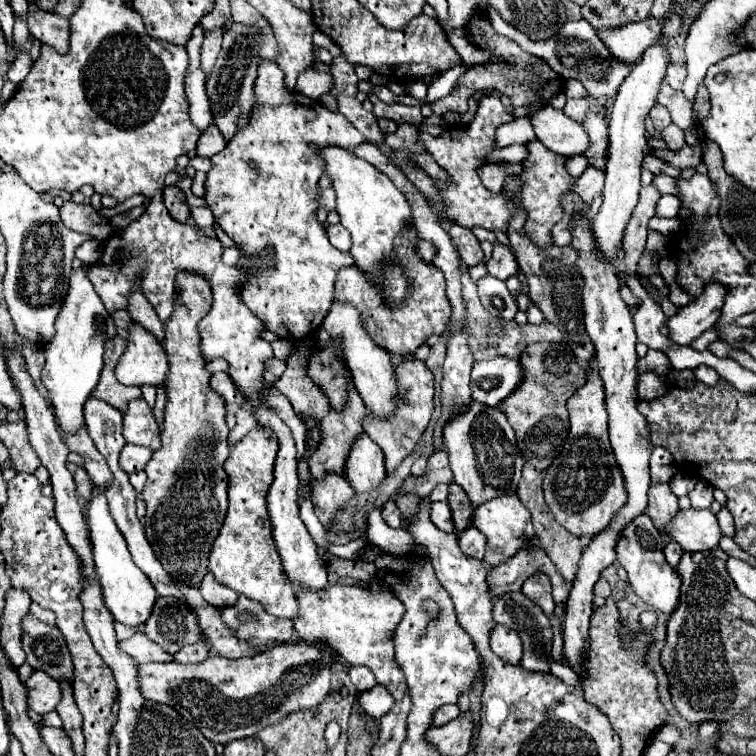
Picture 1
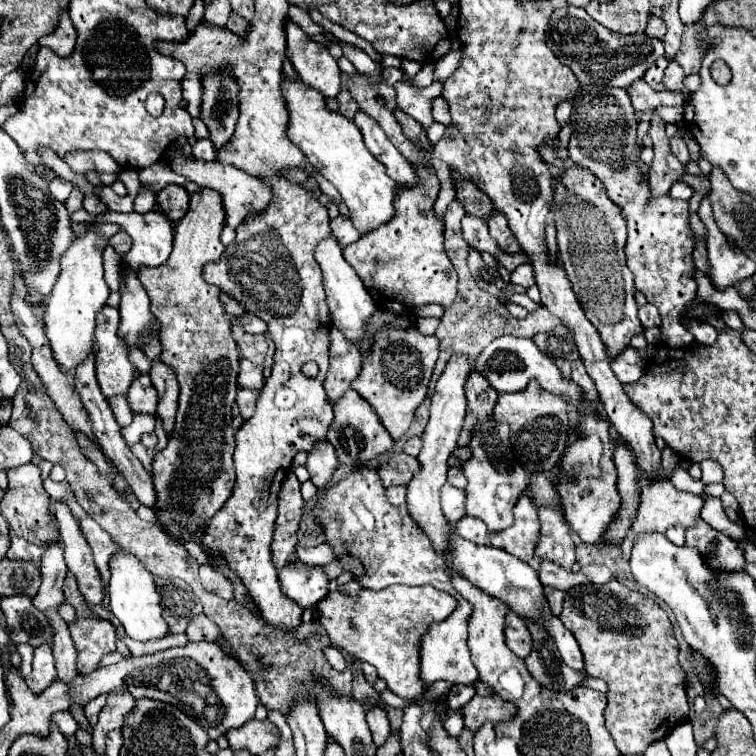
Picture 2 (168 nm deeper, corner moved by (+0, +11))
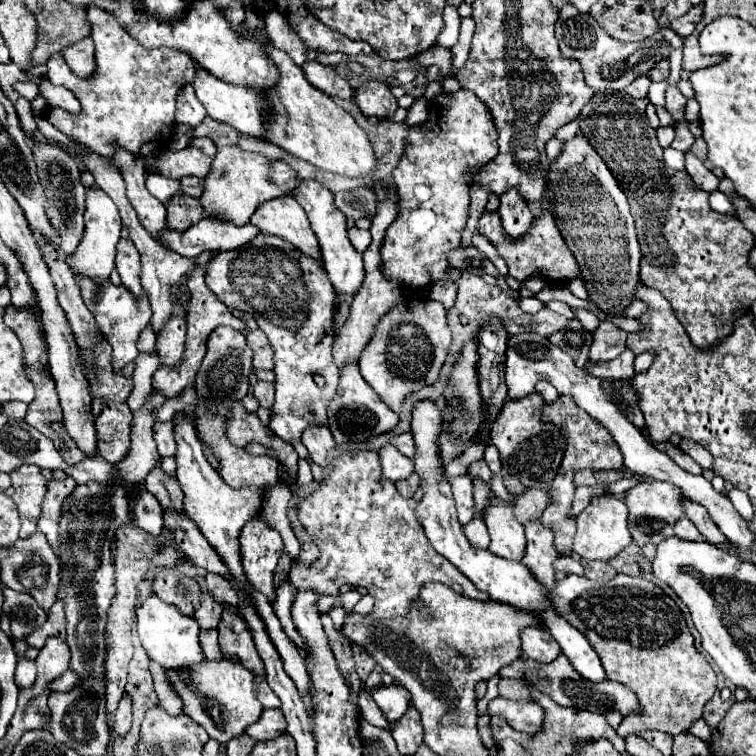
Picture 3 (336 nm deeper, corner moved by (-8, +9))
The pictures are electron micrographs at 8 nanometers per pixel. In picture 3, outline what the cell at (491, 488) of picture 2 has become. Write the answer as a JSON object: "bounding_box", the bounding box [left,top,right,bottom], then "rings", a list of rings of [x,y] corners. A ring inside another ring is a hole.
{"bounding_box":[483,493,525,561],"rings":[[[491,493],[489,505],[483,511],[483,521],[491,535],[489,551],[519,561],[525,551],[525,533],[513,509],[515,503],[505,503],[495,493]]]}

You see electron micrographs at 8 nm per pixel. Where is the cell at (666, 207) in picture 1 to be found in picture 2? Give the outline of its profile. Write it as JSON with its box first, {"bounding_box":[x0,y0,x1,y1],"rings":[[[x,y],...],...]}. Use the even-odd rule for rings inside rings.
{"bounding_box":[669,181,693,199],"rings":[[[677,181],[677,183],[671,187],[669,195],[671,195],[673,199],[691,199],[691,197],[693,197],[693,187],[689,187],[689,185],[683,183],[683,181]]]}

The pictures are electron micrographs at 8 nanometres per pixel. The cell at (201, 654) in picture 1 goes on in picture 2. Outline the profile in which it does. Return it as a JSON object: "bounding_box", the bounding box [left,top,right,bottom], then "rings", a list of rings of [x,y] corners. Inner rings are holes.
{"bounding_box":[187,613,219,641],"rings":[[[201,613],[189,621],[187,635],[189,635],[189,641],[217,641],[219,627]]]}

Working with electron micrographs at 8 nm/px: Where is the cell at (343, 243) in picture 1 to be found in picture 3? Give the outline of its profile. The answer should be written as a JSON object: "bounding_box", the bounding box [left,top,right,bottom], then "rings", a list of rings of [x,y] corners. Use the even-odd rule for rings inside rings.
{"bounding_box":[349,227,371,253],"rings":[[[351,227],[351,229],[349,229],[349,239],[351,239],[351,245],[353,245],[359,253],[363,253],[363,251],[369,247],[369,243],[371,243],[369,231],[363,231],[363,229],[357,229],[357,227]]]}

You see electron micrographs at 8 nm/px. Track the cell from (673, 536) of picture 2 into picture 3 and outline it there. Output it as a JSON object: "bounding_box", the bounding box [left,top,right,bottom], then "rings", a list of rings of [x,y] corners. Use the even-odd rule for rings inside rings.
{"bounding_box":[675,517,703,541],"rings":[[[687,517],[679,519],[679,523],[675,523],[675,535],[679,539],[685,539],[685,541],[703,541],[703,537],[697,531],[697,527]]]}

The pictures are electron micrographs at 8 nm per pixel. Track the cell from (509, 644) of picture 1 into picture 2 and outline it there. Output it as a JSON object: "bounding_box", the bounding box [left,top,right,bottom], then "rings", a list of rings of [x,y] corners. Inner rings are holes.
{"bounding_box":[505,611,531,657],"rings":[[[511,611],[507,613],[505,637],[507,637],[507,647],[517,657],[527,657],[531,653],[531,633],[529,633],[525,621],[519,615],[511,613]]]}

